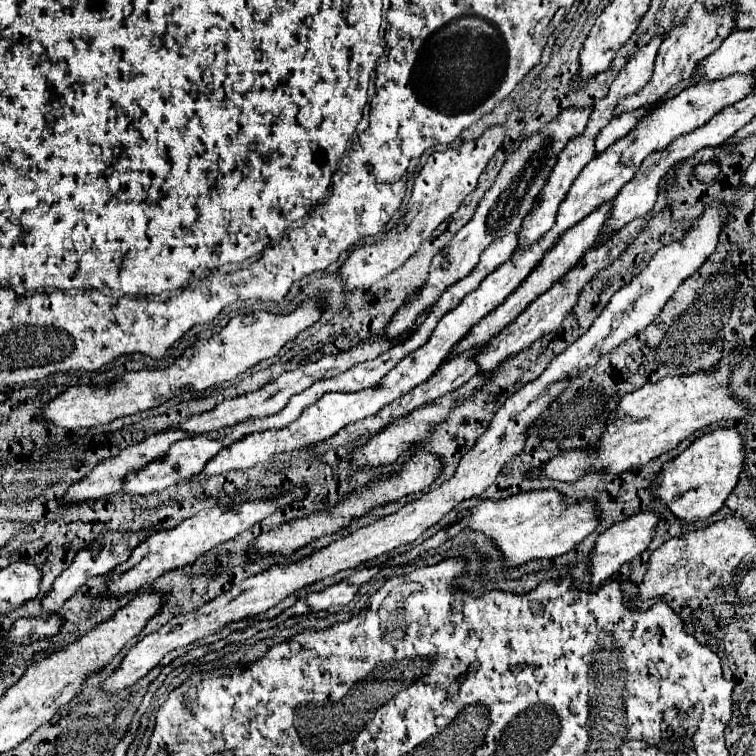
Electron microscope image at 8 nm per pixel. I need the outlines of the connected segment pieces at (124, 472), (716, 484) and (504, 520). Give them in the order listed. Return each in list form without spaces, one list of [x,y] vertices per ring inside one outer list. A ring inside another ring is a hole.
[[[170,428],[170,430],[162,432],[162,434],[154,434],[154,436],[146,438],[146,440],[140,442],[140,444],[134,444],[134,446],[124,448],[118,456],[114,456],[114,458],[110,458],[110,460],[104,460],[104,462],[100,462],[98,466],[94,466],[94,470],[92,470],[84,480],[74,482],[74,484],[70,486],[68,496],[66,496],[64,502],[66,502],[66,504],[68,504],[68,502],[86,502],[86,500],[94,500],[94,498],[98,498],[98,496],[108,496],[108,494],[118,494],[118,492],[122,492],[124,480],[126,480],[126,476],[128,476],[130,472],[138,472],[138,470],[142,470],[144,466],[148,466],[150,462],[164,458],[166,452],[168,452],[168,448],[170,448],[174,442],[178,442],[178,440],[182,440],[182,438],[188,438],[188,436],[190,436],[190,434],[184,432],[184,430],[180,430],[180,428]]]
[[[720,428],[696,438],[684,452],[666,462],[652,480],[652,494],[664,502],[682,522],[708,520],[716,514],[734,490],[744,466],[744,440],[736,428]]]
[[[556,490],[528,491],[510,496],[506,500],[488,500],[488,502],[478,502],[474,506],[474,522],[476,522],[476,532],[482,532],[488,540],[492,540],[496,546],[500,546],[502,560],[506,568],[518,568],[530,560],[540,560],[540,558],[556,558],[572,550],[576,544],[580,544],[588,534],[592,534],[598,526],[596,520],[596,508],[594,502],[578,502],[578,504],[568,504],[562,494]]]

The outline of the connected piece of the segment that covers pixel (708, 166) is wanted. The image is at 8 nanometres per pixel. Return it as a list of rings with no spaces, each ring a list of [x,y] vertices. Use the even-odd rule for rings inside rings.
[[[702,162],[702,164],[694,166],[696,180],[700,180],[704,184],[714,184],[718,178],[718,172],[720,172],[720,166],[716,162]]]

